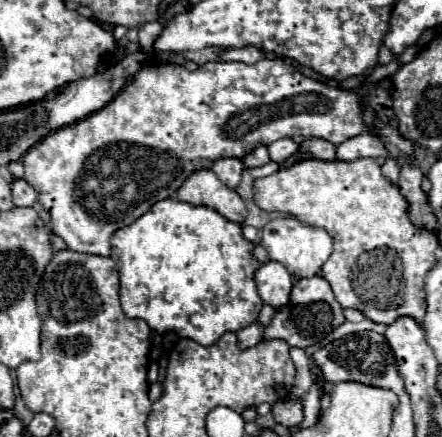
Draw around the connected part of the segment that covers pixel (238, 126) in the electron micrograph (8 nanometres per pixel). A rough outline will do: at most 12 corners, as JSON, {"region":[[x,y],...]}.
{"region":[[282,58],[150,64],[24,156],[52,230],[110,236],[280,138],[370,132]]}

